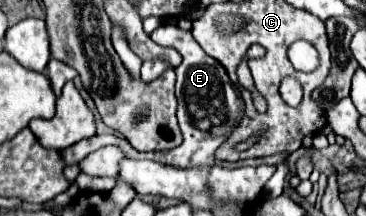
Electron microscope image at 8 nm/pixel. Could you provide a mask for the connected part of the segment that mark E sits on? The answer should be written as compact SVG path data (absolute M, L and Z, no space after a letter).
M174 23L160 25L152 35L152 41L162 45L162 47L174 47L178 53L184 57L182 63L176 67L176 99L178 99L178 123L182 129L182 145L168 149L168 151L154 151L154 153L140 153L136 151L122 135L94 135L90 139L78 141L76 145L68 147L62 151L64 161L70 163L80 163L88 153L96 151L102 145L118 145L126 157L130 159L152 159L160 163L168 163L174 167L196 167L196 165L214 165L220 163L214 153L216 149L224 143L224 115L244 115L244 103L240 97L238 87L228 79L226 69L212 59L210 55L204 53L204 49L196 43L190 31L180 29Z

